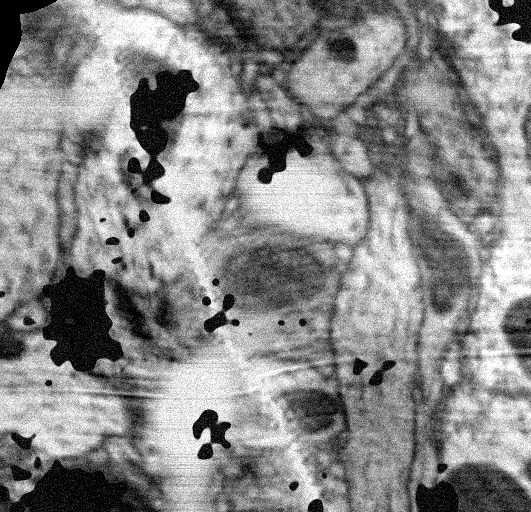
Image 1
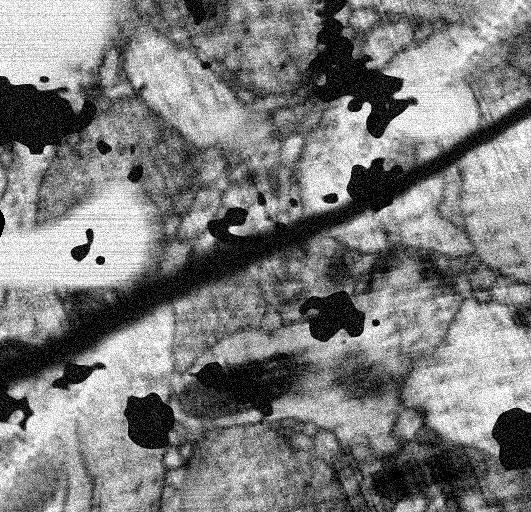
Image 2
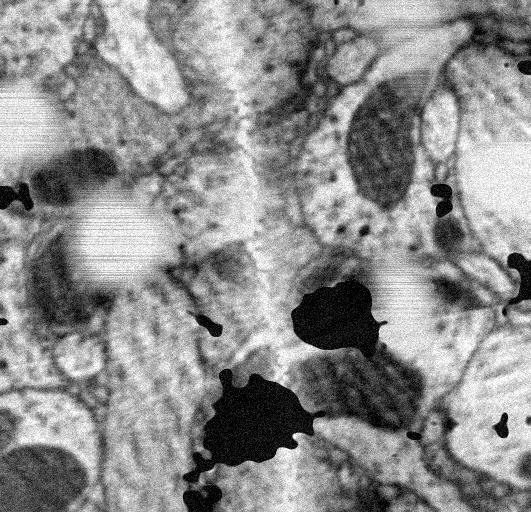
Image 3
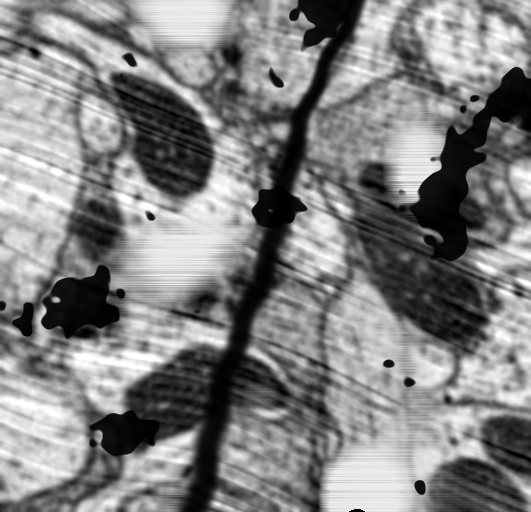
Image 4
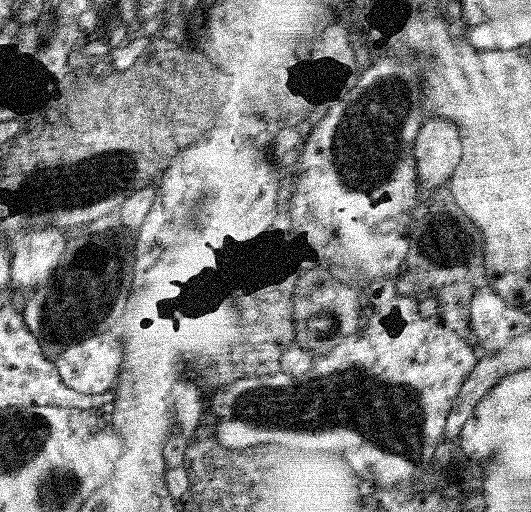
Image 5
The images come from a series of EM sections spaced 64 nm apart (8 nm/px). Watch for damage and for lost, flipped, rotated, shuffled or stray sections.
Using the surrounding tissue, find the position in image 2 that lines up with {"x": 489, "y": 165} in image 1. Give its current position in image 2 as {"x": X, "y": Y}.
{"x": 47, "y": 190}

